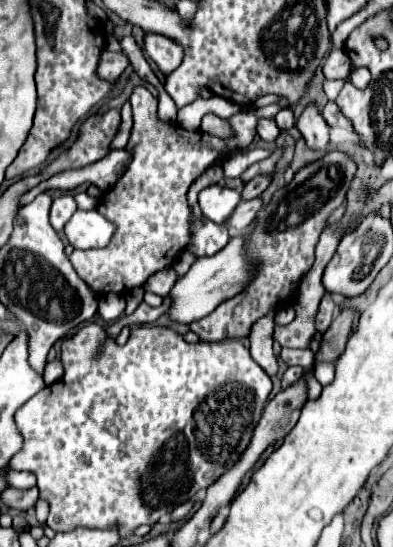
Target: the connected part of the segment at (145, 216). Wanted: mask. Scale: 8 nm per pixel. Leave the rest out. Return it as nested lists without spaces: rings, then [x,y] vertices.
[[[142,85],[130,95],[134,127],[128,141],[132,161],[118,183],[102,195],[96,211],[108,221],[114,221],[116,231],[112,241],[102,249],[74,251],[70,263],[76,273],[98,293],[126,293],[146,283],[150,275],[170,267],[176,255],[190,241],[190,207],[186,201],[188,187],[212,163],[222,161],[232,149],[242,149],[256,137],[260,117],[274,119],[280,111],[278,103],[256,111],[240,111],[230,117],[236,133],[232,139],[220,139],[202,131],[186,131],[174,123],[164,123],[156,115],[156,97]]]

